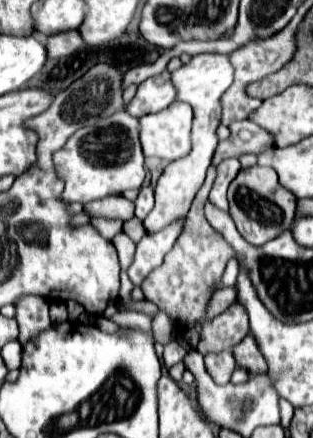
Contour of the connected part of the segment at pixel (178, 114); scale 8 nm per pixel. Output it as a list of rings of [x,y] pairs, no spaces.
[[[175,101],[165,111],[143,115],[139,119],[143,155],[169,163],[185,157],[191,149],[191,119],[193,111],[181,101]]]

